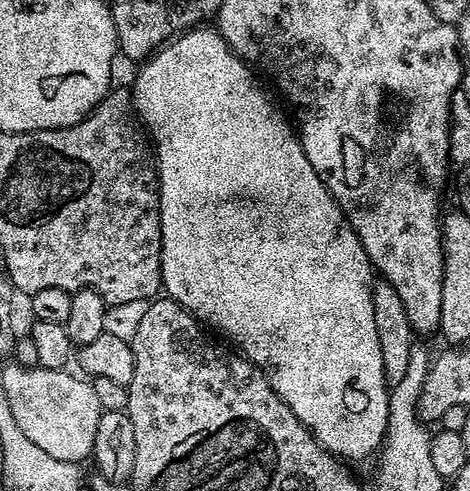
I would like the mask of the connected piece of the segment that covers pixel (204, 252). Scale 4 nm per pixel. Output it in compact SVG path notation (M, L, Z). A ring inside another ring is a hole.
M201 24L177 34L137 69L141 70L136 74L136 83L131 83L130 86L132 104L154 143L154 158L158 163L162 232L160 280L163 289L167 297L184 310L190 311L201 323L209 327L212 325L214 329L221 330L226 337L233 338L237 342L235 345L239 353L267 374L268 383L272 385L274 392L330 453L344 460L364 458L367 454L375 455L382 442L384 427L388 424L390 384L384 375L382 348L378 345L378 327L374 324L372 263L368 261L358 236L352 231L352 225L344 218L343 212L314 172L314 168L310 168L310 160L306 160L306 152L289 119L284 119L272 107L271 100L256 87L256 82L252 79L253 71L248 63L232 53L219 30L207 30L208 28L207 25Z

